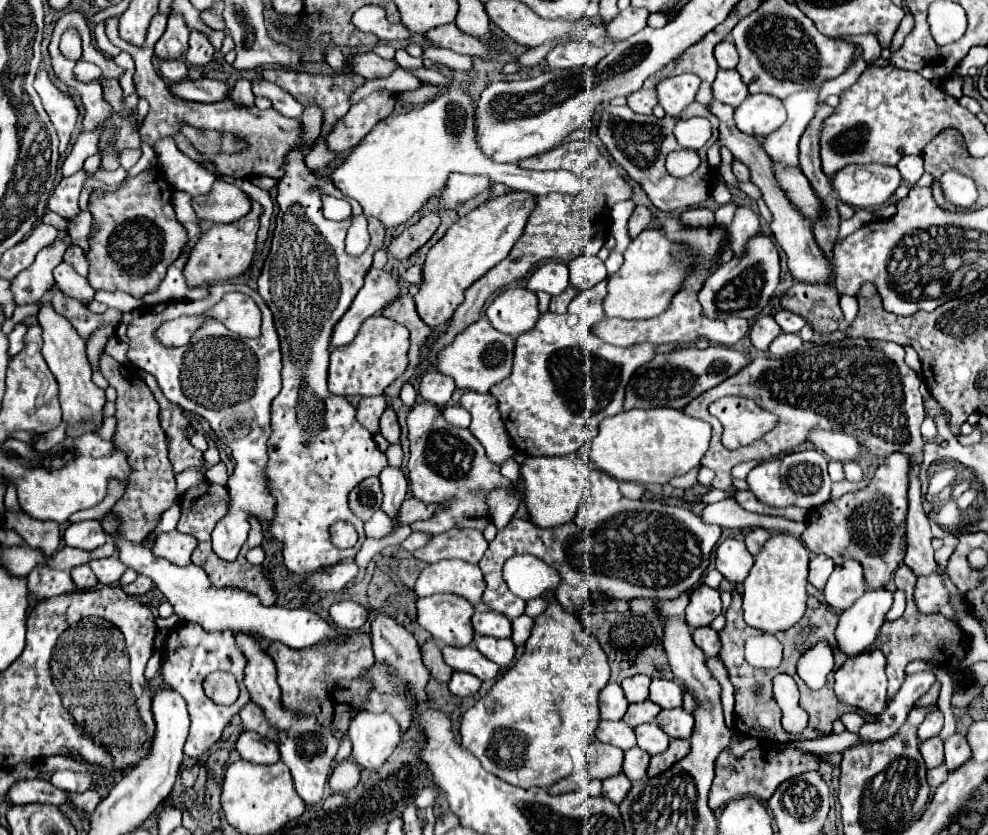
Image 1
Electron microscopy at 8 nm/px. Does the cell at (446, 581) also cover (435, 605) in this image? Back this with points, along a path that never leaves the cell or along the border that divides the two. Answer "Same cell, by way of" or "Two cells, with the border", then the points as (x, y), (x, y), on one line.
Two cells, with the border (416, 597), (426, 597), (443, 593), (450, 593), (461, 596), (462, 598), (466, 598), (468, 602), (471, 602), (473, 605), (477, 607)

